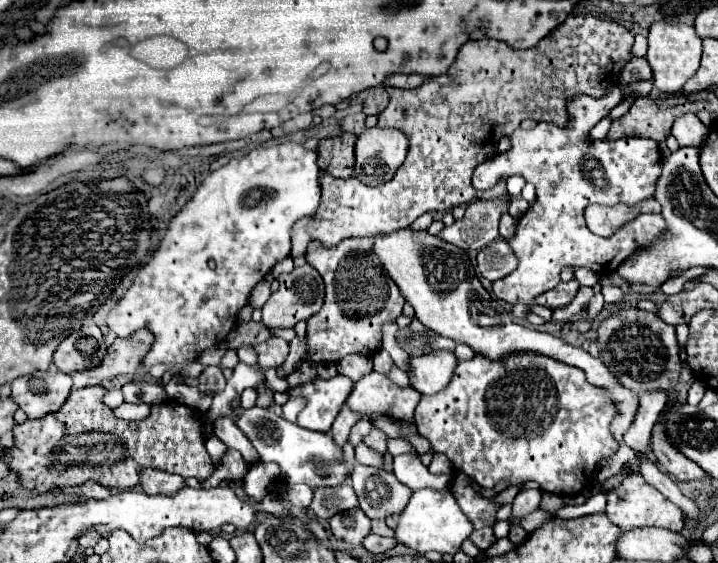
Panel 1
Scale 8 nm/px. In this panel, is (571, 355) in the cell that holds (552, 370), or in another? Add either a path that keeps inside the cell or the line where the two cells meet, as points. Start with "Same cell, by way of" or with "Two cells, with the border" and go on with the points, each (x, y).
Two cells, with the border (517, 353), (536, 353), (537, 355), (550, 357), (555, 361), (578, 367), (582, 369), (582, 372), (585, 372), (589, 383), (597, 386)

